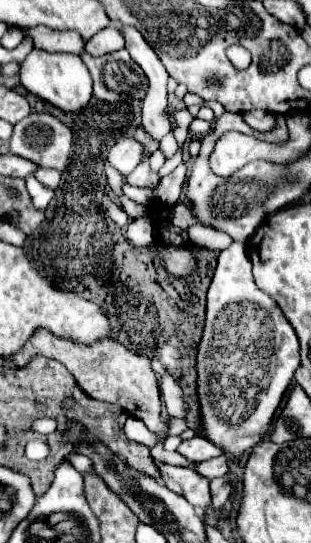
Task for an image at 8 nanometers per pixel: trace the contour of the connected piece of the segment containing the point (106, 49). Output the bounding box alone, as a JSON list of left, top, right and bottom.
[85,27,125,57]

